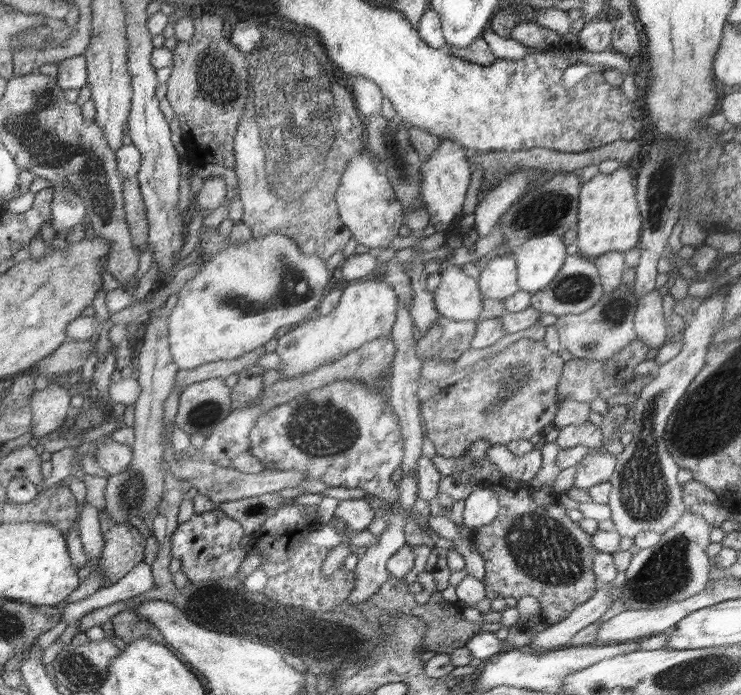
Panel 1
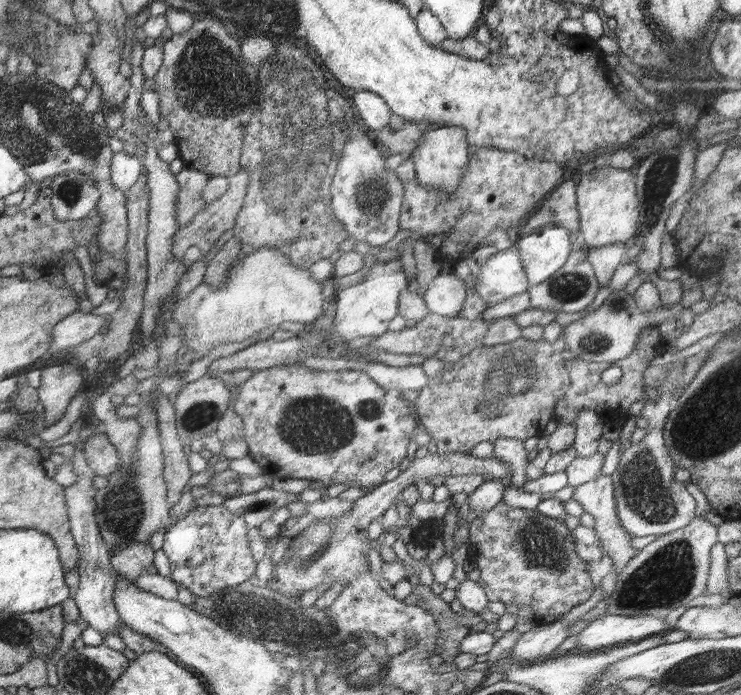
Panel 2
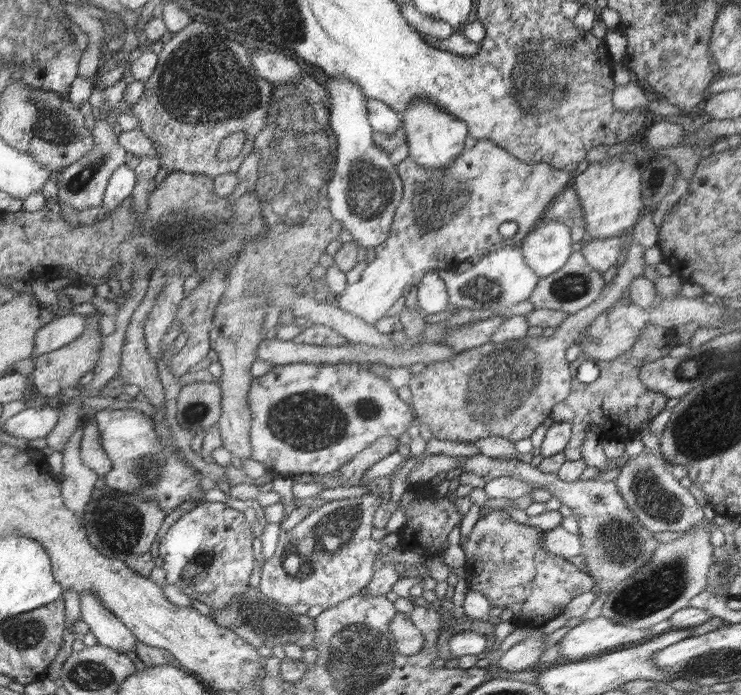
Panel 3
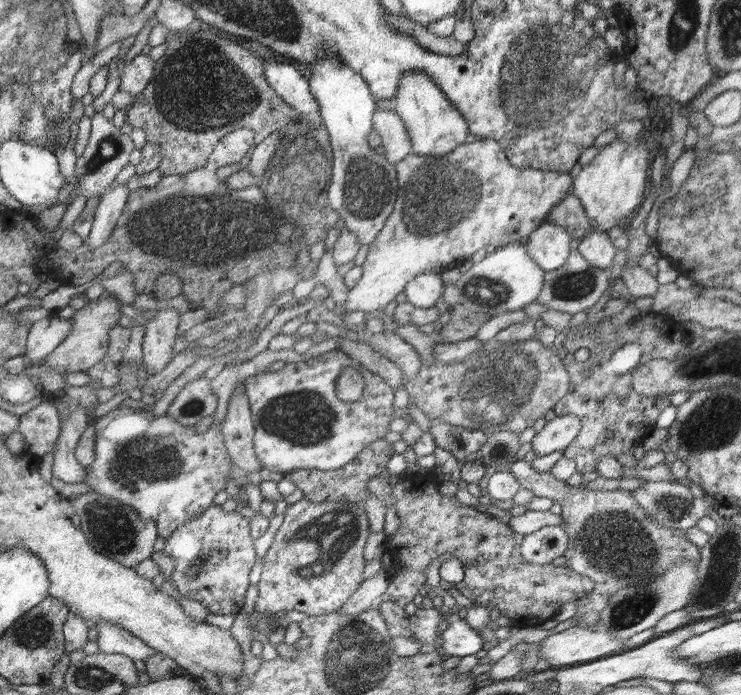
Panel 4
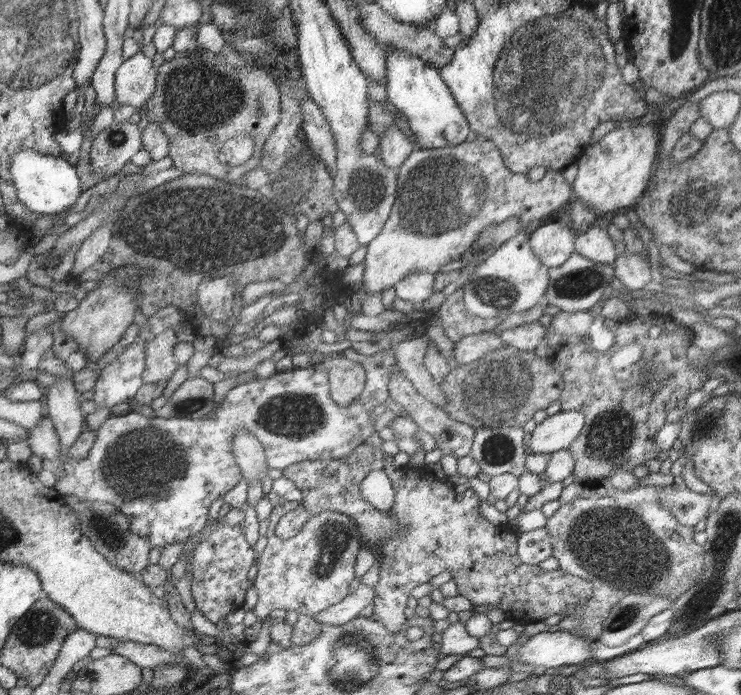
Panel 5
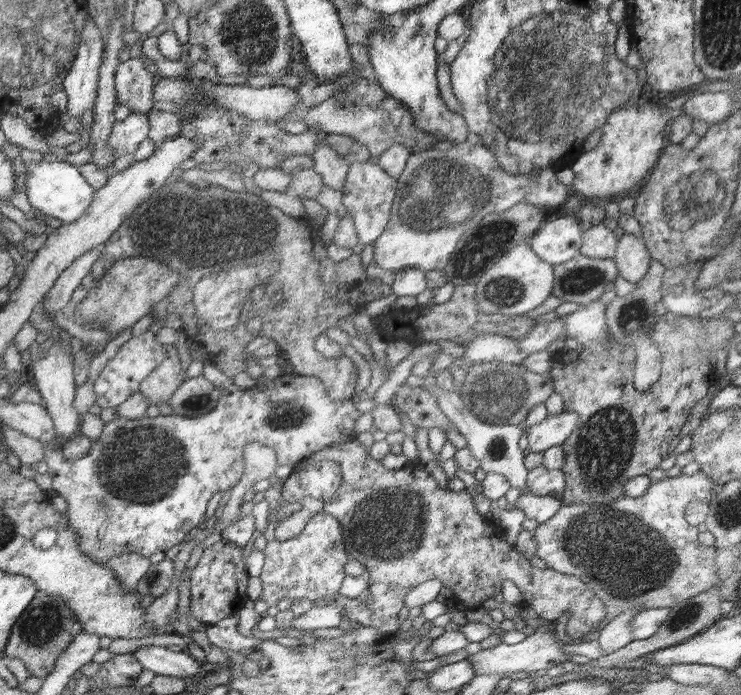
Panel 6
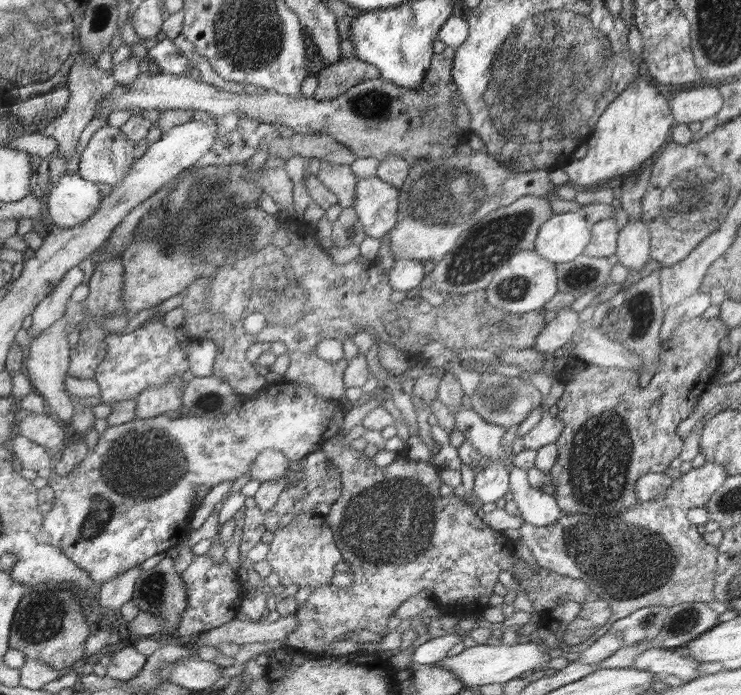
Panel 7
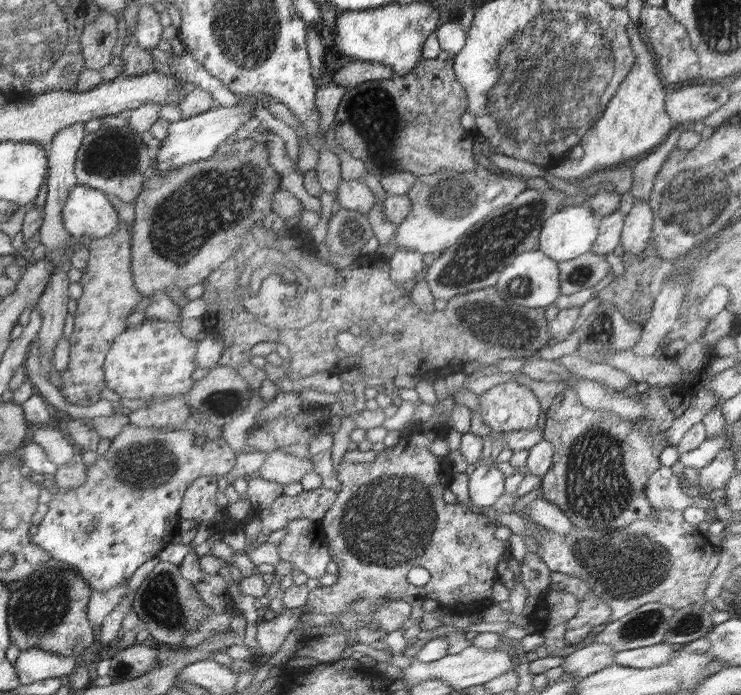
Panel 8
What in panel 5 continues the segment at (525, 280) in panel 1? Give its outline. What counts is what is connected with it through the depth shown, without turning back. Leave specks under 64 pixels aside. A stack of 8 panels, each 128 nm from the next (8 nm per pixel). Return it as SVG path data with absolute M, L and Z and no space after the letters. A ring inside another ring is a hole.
M557 218L529 233L532 252L550 269L562 266L574 254L574 232Z

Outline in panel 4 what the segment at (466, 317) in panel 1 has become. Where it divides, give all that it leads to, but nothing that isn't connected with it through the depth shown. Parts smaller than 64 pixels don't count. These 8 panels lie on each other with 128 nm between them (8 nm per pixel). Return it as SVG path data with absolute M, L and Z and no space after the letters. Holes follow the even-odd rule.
M433 270L416 275L404 289L406 300L418 308L430 308L435 306L441 296L443 285L441 274Z

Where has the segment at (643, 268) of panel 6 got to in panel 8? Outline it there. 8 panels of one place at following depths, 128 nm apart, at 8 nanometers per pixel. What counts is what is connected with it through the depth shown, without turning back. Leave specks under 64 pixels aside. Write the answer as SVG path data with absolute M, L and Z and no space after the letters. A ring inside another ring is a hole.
M635 201L630 212L625 214L621 232L621 245L626 254L630 253L636 256L644 252L653 233L654 217L648 201Z

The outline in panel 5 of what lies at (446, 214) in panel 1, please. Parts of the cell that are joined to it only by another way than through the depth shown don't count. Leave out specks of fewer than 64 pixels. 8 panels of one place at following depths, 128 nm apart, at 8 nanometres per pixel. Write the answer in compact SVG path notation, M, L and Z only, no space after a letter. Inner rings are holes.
M390 50L388 54L388 76L386 93L388 102L402 116L406 116L410 130L417 136L420 149L442 148L459 145L468 138L471 126L462 108L458 106L451 88L444 83L438 68L416 55L407 55L400 50Z

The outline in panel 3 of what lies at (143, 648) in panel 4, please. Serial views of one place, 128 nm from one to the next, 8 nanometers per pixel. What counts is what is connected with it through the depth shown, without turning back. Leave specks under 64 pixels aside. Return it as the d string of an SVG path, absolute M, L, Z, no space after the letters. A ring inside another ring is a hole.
M96 593L80 595L80 616L98 639L98 645L123 653L135 650L139 640L114 614L111 614Z

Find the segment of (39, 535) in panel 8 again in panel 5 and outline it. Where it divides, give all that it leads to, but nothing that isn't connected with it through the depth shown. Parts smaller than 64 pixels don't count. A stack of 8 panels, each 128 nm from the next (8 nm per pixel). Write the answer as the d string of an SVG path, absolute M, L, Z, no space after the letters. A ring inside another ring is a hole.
M349 348L340 354L361 364L367 374L364 390L348 406L340 406L331 397L330 378L327 372L323 368L311 366L276 372L262 380L256 377L232 388L206 419L160 416L149 418L133 410L124 415L112 414L96 430L93 447L86 458L75 459L70 456L61 458L63 471L55 483L56 490L59 490L60 494L71 494L82 502L100 500L115 506L130 521L130 531L146 537L152 549L184 543L186 539L198 535L208 526L210 522L208 508L212 502L235 489L236 483L245 478L233 453L235 436L239 434L241 428L252 432L264 445L269 468L281 471L294 463L347 457L366 442L366 438L374 432L375 419L370 420L372 416L370 412L389 400L388 380L391 379L390 374L393 374L397 360L390 349L364 355ZM48 416L29 430L29 446L31 451L42 459L57 460L61 458L61 444Z

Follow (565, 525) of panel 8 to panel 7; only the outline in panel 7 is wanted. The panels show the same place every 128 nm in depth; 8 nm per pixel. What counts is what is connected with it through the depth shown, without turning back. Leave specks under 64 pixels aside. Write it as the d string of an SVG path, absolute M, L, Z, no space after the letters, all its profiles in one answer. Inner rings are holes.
M513 467L509 475L509 490L513 492L520 517L533 526L548 527L565 514L553 495L529 484L526 469Z

